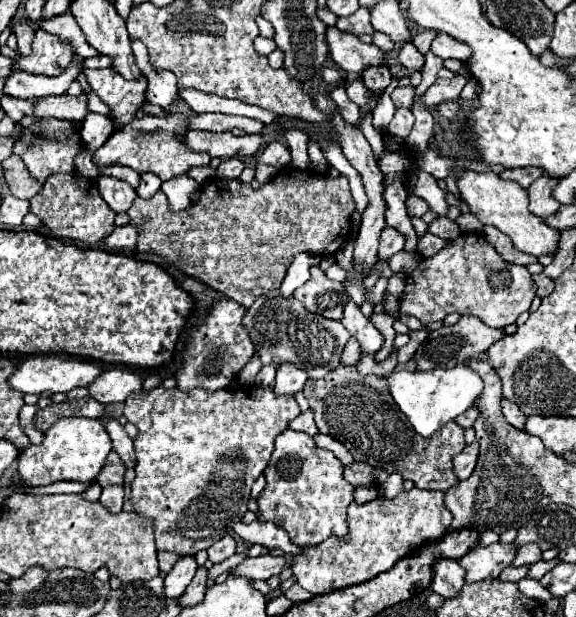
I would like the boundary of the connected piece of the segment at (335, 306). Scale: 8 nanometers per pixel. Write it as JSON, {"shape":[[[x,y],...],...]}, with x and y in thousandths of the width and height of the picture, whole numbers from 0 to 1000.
{"shape":[[[545,431],[538,441],[542,451],[510,473],[510,483],[521,486],[535,506],[559,509],[563,515],[590,519],[594,502],[608,486],[597,460],[566,451],[566,444],[552,431]]]}

